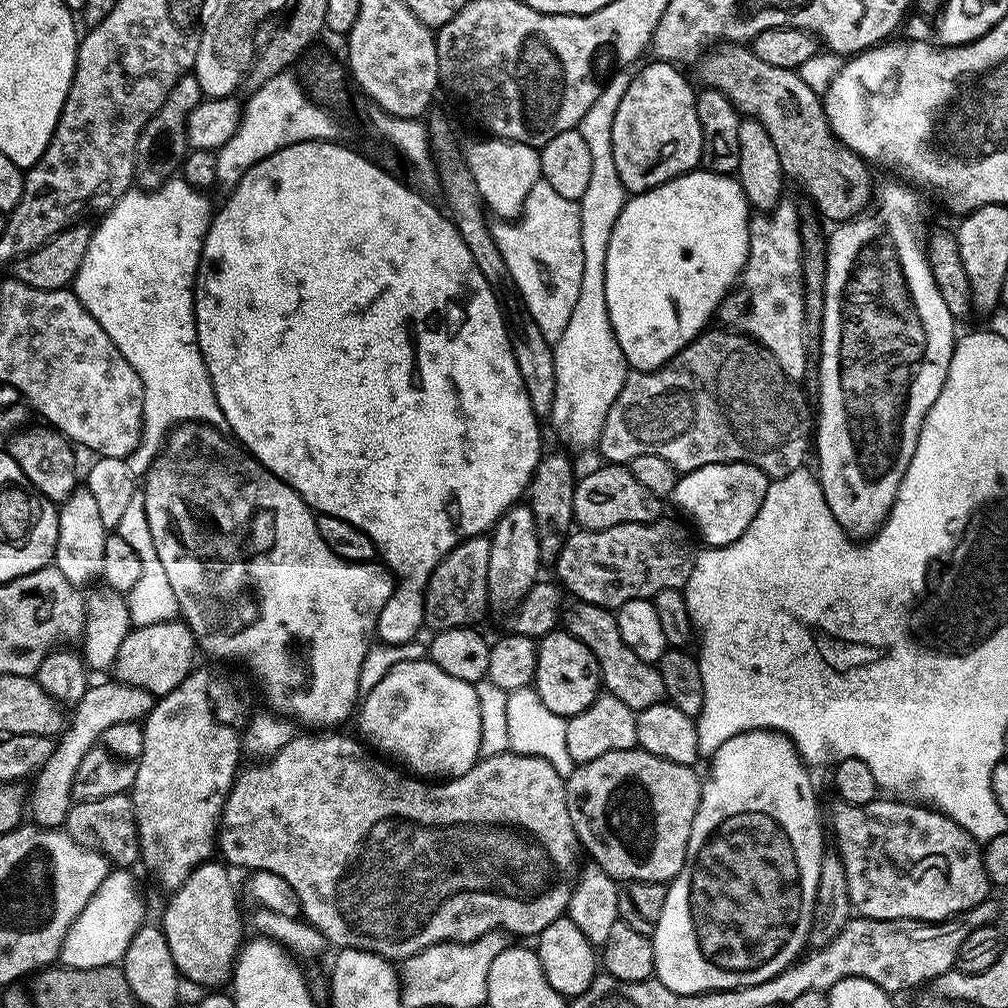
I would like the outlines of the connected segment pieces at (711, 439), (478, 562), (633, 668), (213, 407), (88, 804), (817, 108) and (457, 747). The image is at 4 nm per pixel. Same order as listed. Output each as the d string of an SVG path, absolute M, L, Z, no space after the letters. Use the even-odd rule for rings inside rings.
M705 330L696 337L695 340L686 345L686 347L676 355L675 358L668 361L667 364L656 369L654 372L637 372L629 371L628 377L624 379L622 390L618 394L618 398L614 398L614 406L610 406L610 410L606 414L606 422L602 426L602 434L598 445L598 452L604 455L603 459L610 464L622 464L627 466L631 460L638 458L642 454L654 454L658 458L666 458L666 462L670 462L670 466L676 468L677 473L693 472L702 466L710 466L711 464L733 464L734 462L742 462L743 464L753 464L758 466L758 470L762 470L770 478L785 476L794 470L805 467L806 460L804 455L810 452L810 433L813 431L814 424L808 420L808 404L804 401L804 396L799 392L797 385L793 381L785 377L784 371L778 366L778 362L769 354L757 340L750 336L743 335L739 332L731 330L719 330L720 332L712 332L713 330ZM648 408L656 408L656 412L660 416L665 416L668 420L680 420L677 428L672 428L669 432L648 432L648 428L644 423L648 420Z
M484 534L463 540L442 557L424 589L424 623L429 629L441 632L467 628L475 625L484 611L489 611L486 566L490 566L490 539Z
M572 602L562 612L563 627L578 642L582 642L594 654L600 671L600 682L603 691L609 696L618 698L618 702L626 702L635 713L646 706L665 703L666 697L662 686L662 674L654 664L642 662L626 642L622 642L622 634L618 630L615 611L583 602Z
M182 178L168 180L160 188L130 190L103 213L104 221L94 228L86 258L82 258L82 266L70 285L82 306L110 334L110 342L118 346L122 358L142 378L144 425L138 446L126 457L131 473L137 478L147 477L173 428L181 424L206 424L217 430L225 427L222 406L218 406L196 333L196 272L214 215L214 204L204 196L207 195L201 189Z
M128 792L110 794L106 798L75 801L72 809L68 812L67 818L64 819L62 828L70 838L74 838L74 842L78 842L83 848L89 848L98 854L102 854L107 858L109 865L115 866L117 869L131 869L133 867L131 864L140 860L140 839L136 829L136 815L134 814L132 797Z
M721 43L700 57L695 65L700 75L700 84L706 88L718 90L730 100L741 117L751 118L766 126L766 134L770 134L770 142L774 142L774 150L778 150L778 162L782 162L782 170L789 181L800 184L805 194L812 199L812 204L828 220L843 222L859 216L869 207L874 196L874 184L868 181L869 165L857 152L848 147L832 132L828 119L824 114L824 101L821 93L816 92L801 78L795 68L770 66L770 62L762 62L751 47L744 44Z
M427 658L398 662L398 666L394 666L386 678L382 678L382 682L378 682L378 686L371 688L359 701L358 716L359 712L359 735L366 741L367 747L395 762L413 777L439 778L447 782L469 772L481 759L479 744L482 731L475 684L467 684L462 682L462 678L446 674L446 670L438 670L438 666L434 666L434 662Z

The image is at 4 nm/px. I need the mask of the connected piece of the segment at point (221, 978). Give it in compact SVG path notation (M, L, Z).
M216 863L199 864L190 878L169 895L172 897L164 908L162 921L166 946L170 946L174 966L178 966L187 983L189 980L192 984L201 984L204 990L216 990L231 981L236 958L246 940L244 924L236 909L233 873L223 863Z

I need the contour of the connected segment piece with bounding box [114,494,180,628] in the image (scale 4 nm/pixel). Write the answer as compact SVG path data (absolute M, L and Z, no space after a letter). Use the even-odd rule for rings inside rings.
M137 494L130 501L130 506L123 512L123 517L114 529L115 535L126 538L126 542L134 549L134 554L142 558L142 578L138 586L127 593L128 618L135 627L154 626L155 623L166 623L180 616L178 598L174 598L174 589L170 587L170 578L158 558L158 550L154 550L154 538L150 538L150 522L146 522L143 495Z

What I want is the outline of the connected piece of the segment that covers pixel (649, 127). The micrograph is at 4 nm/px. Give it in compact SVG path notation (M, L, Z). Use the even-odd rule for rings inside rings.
M651 62L640 73L632 76L622 102L618 102L618 114L614 114L612 145L614 146L614 166L618 166L618 178L622 178L625 193L648 192L667 180L693 171L700 164L702 154L702 126L698 126L696 109L697 89L683 76L674 64Z

